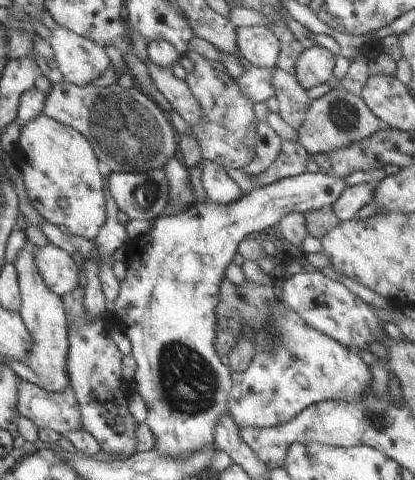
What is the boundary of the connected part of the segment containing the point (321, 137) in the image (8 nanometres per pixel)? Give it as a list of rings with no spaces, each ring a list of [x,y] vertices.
[[[330,90],[324,96],[311,100],[305,121],[298,129],[298,142],[311,154],[326,154],[360,142],[379,131],[375,117],[359,97],[343,90]]]

